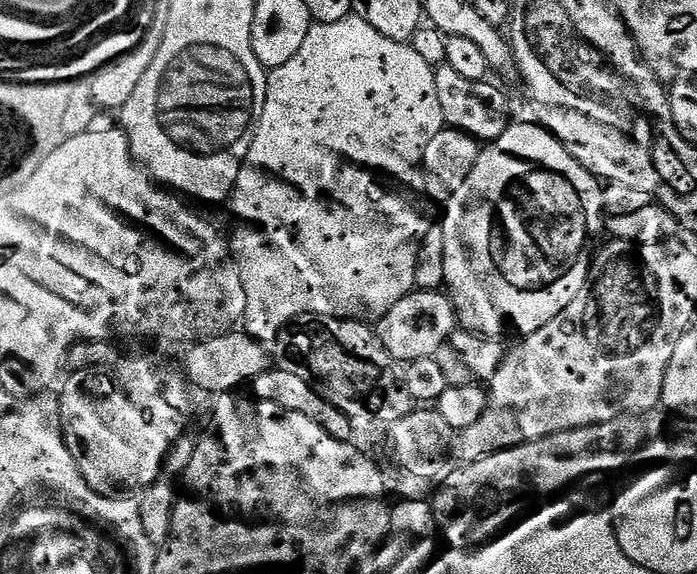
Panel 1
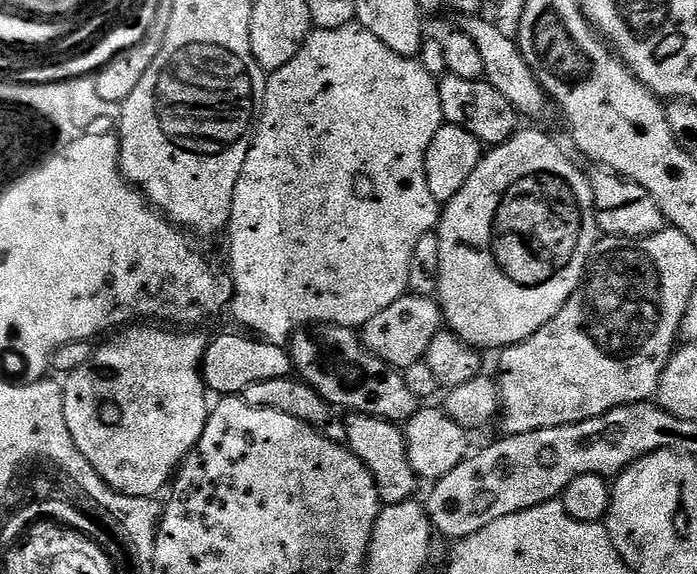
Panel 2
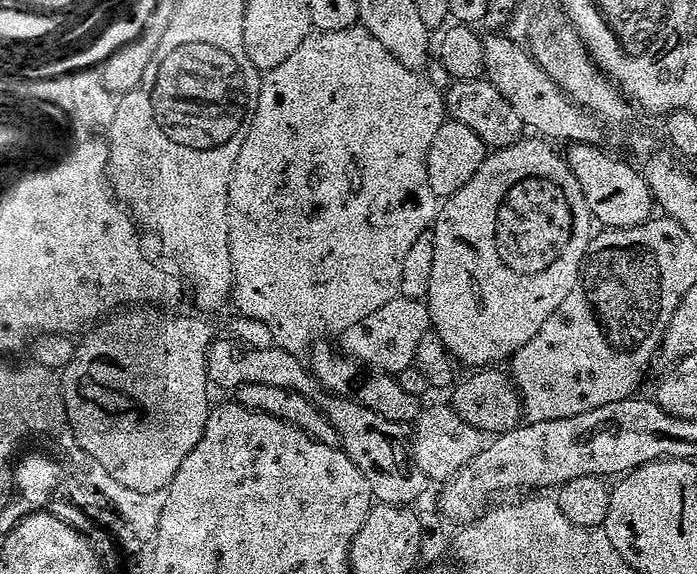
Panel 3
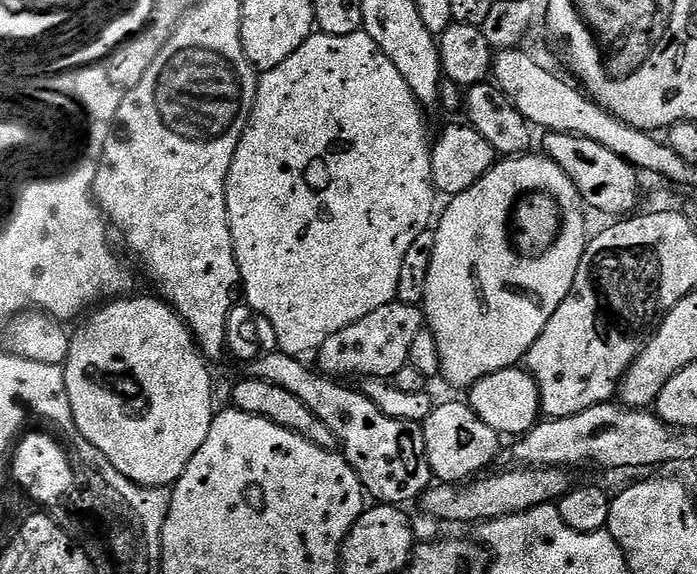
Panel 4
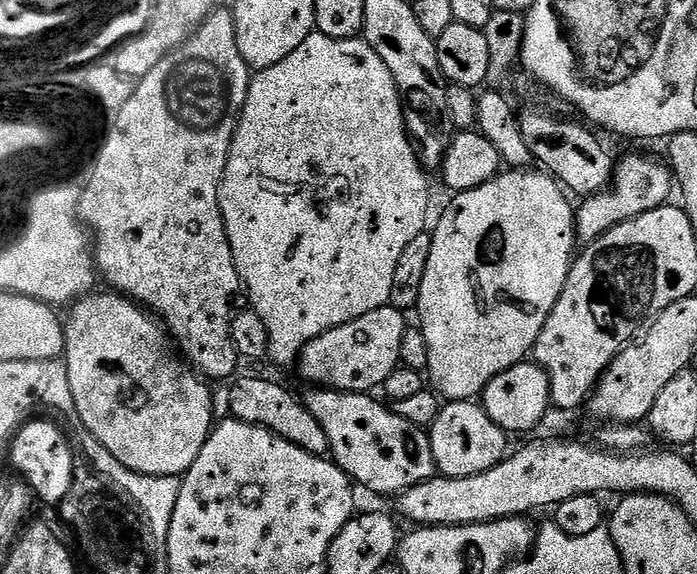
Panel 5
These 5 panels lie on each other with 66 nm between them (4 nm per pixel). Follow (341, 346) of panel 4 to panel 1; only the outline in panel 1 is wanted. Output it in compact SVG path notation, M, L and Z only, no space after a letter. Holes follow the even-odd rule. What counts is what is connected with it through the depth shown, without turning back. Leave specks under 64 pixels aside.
M413 290L402 302L394 302L384 316L375 321L374 331L382 346L397 362L407 362L418 358L435 356L438 346L450 334L457 331L458 321L452 301L443 291L421 292Z

